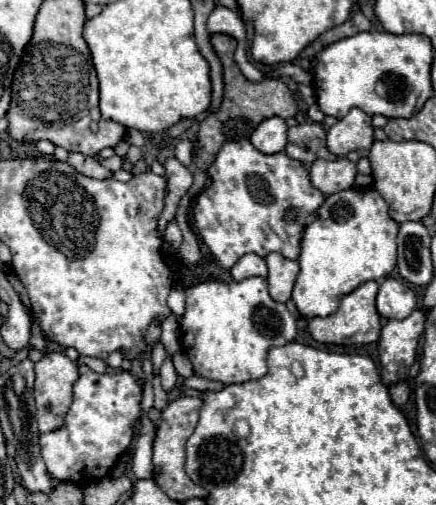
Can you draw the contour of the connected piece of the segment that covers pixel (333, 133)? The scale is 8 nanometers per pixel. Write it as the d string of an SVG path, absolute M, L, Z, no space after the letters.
M351 109L327 131L327 149L337 157L345 157L357 149L369 149L373 141L371 115L361 109Z

